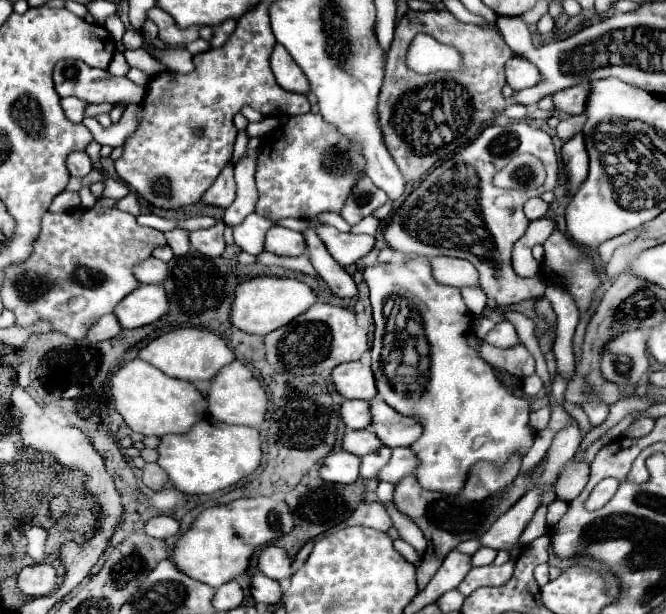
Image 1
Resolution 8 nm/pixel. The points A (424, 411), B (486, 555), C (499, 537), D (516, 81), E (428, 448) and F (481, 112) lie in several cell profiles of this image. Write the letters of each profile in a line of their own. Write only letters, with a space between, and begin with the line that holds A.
A E
B
C
D
F

